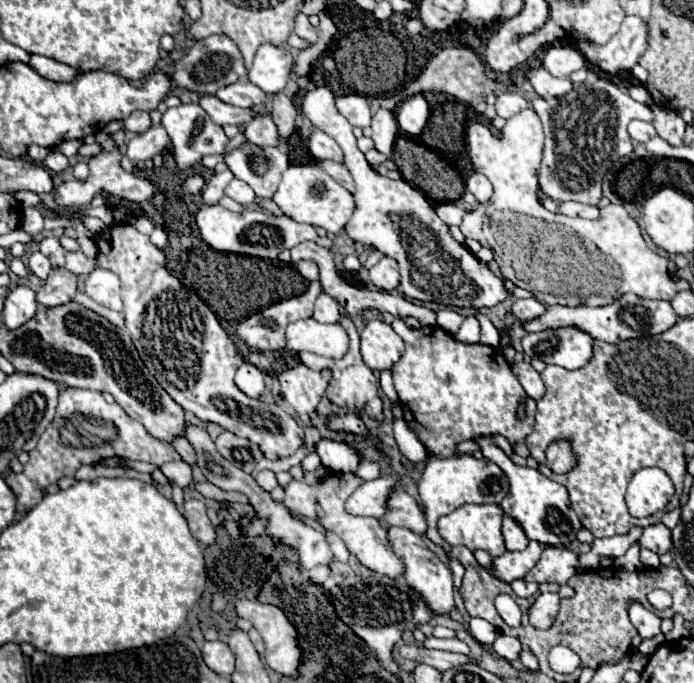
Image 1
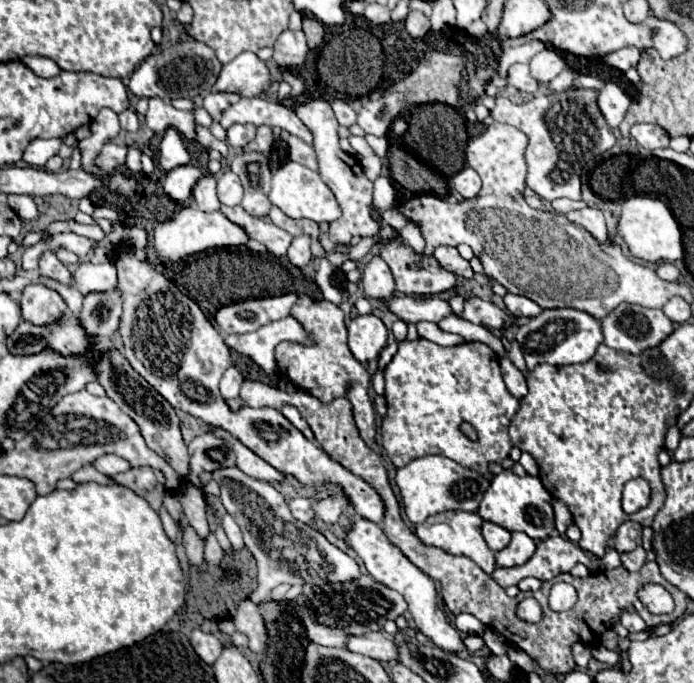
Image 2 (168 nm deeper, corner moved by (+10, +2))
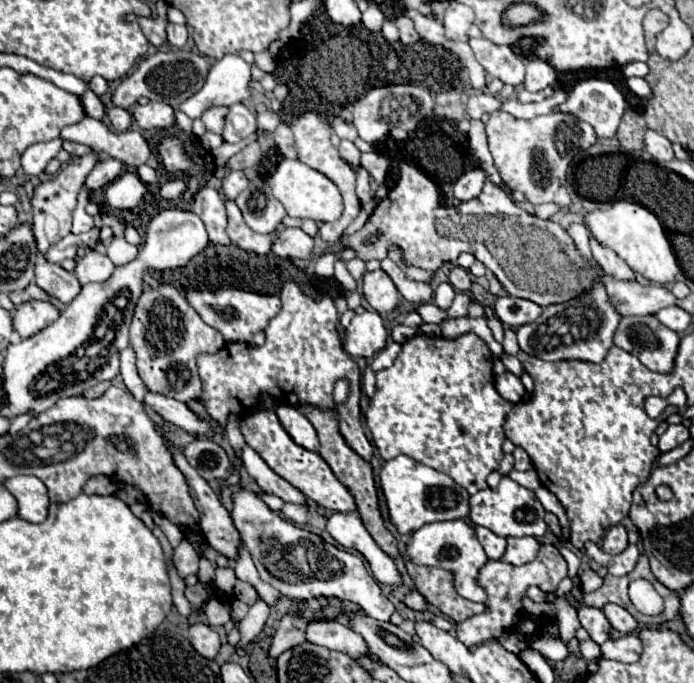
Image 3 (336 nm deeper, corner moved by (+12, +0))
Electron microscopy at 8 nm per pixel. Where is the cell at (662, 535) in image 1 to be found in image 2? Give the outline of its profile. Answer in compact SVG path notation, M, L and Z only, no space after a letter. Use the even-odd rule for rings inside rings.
M626 522L614 536L614 548L618 552L630 552L642 544L642 526L638 522Z

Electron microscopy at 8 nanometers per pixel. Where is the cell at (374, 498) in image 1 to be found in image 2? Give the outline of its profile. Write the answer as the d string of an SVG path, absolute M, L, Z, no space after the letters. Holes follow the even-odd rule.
M338 492L326 500L320 500L314 504L316 516L322 518L324 522L336 522L338 516L350 506L350 498L344 492Z

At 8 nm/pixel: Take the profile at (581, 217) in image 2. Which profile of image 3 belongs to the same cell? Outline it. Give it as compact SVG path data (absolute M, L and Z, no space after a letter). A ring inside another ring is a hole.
M590 238L590 246L592 246L592 254L598 260L598 264L602 266L602 270L616 278L616 280L636 280L636 274L626 266L626 262L622 262L612 250L604 248L602 244L598 244L596 240Z

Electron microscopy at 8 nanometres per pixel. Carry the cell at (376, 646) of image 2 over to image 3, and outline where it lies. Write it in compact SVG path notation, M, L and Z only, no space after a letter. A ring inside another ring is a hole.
M324 620L308 622L306 640L312 644L318 644L318 646L326 646L330 650L344 652L354 660L370 654L364 638L360 638L360 634L356 634L352 628L348 628L336 620L332 620L332 622L324 622Z

